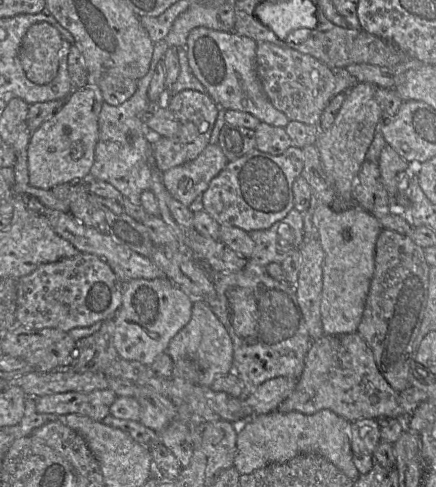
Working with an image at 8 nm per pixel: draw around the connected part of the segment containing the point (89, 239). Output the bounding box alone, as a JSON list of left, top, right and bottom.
[44,210,165,284]

